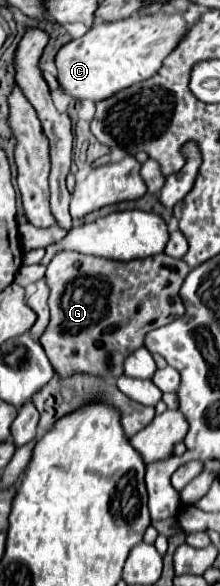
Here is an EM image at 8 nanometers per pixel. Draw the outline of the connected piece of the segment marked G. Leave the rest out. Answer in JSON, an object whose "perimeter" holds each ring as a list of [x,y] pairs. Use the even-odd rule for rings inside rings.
{"perimeter":[[[76,254],[76,258],[52,258],[46,268],[52,318],[40,338],[40,344],[56,374],[60,378],[70,378],[74,374],[92,374],[104,380],[120,378],[124,374],[124,360],[144,346],[144,338],[150,330],[184,316],[186,308],[180,298],[180,288],[188,272],[190,268],[182,260],[166,254],[156,254],[154,258],[144,258],[142,262],[110,262],[80,254]]]}

